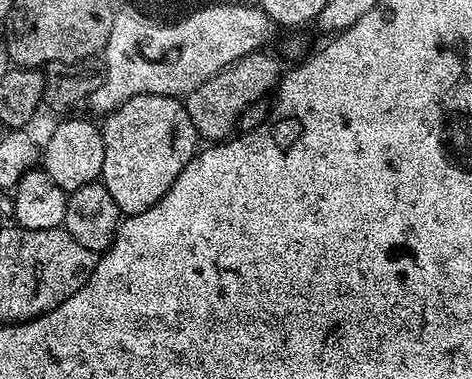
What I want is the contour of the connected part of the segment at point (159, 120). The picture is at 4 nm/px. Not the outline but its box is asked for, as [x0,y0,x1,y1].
[100,94,199,216]

